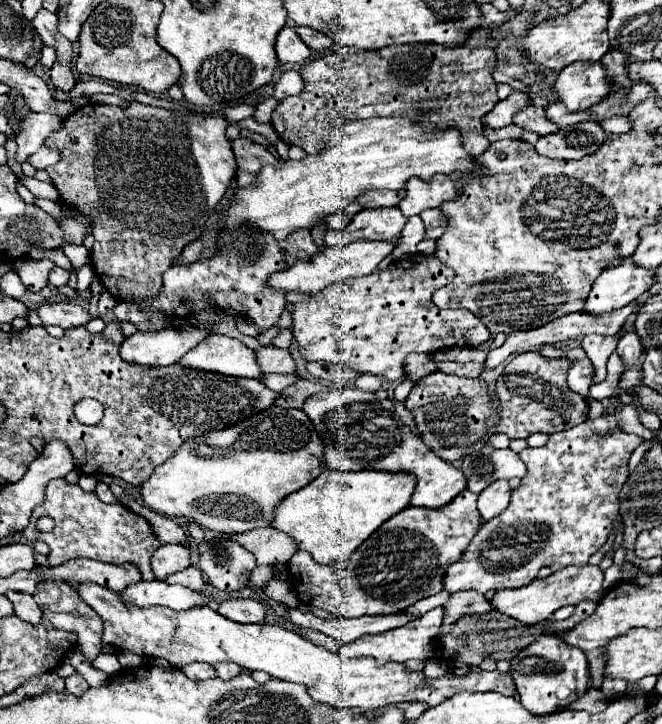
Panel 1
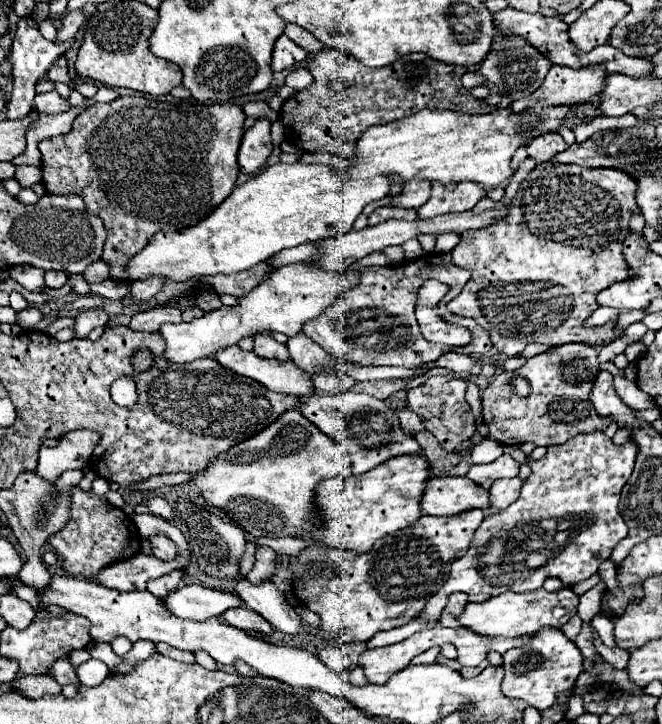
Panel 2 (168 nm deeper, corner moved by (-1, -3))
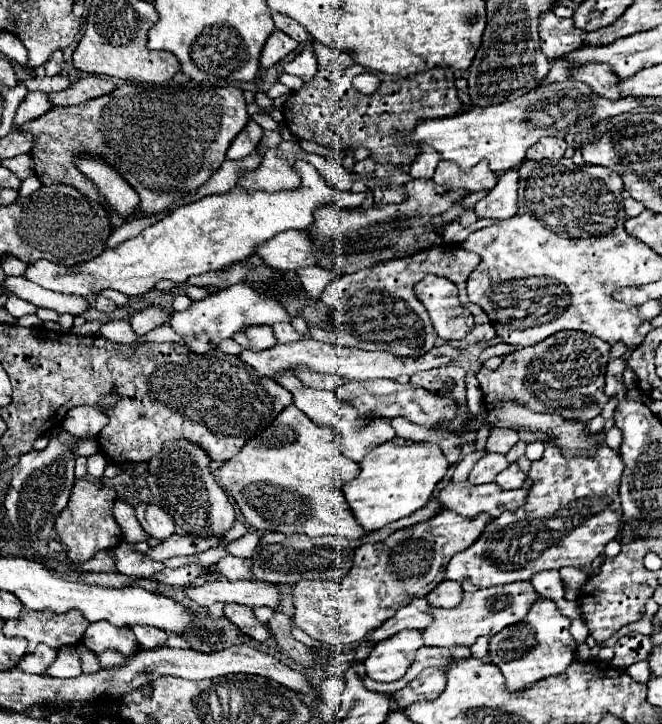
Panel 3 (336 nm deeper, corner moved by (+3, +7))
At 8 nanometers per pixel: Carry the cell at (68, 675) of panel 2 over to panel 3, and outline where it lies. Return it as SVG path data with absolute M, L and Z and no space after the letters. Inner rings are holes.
M37 646L33 654L25 654L19 662L19 668L31 674L45 674L45 670L55 662L57 658L57 650L51 646Z

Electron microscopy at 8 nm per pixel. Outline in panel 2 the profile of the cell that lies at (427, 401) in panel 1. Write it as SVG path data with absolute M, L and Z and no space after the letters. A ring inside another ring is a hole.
M433 376L425 384L407 392L407 402L413 412L417 412L425 428L439 440L439 444L453 452L461 442L475 434L475 418L465 400L465 380L453 376Z

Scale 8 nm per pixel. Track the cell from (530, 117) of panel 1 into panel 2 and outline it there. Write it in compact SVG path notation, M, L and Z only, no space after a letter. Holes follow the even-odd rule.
M543 134L539 138L533 140L533 144L527 146L527 154L529 158L533 158L535 162L547 162L551 160L555 154L563 152L567 148L565 140L561 138L561 134Z

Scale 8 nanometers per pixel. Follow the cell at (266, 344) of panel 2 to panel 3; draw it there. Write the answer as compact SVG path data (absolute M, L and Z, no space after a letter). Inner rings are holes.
M253 326L253 330L245 330L241 334L235 334L233 340L237 344L241 344L243 348L249 346L255 352L267 350L277 344L277 338L275 338L275 332L271 326Z

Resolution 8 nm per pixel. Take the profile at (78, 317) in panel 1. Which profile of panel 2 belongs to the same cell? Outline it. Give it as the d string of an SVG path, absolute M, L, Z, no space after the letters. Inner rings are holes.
M83 310L77 320L75 320L75 334L77 338L87 338L87 334L97 328L97 326L105 326L109 320L109 314L105 310Z

